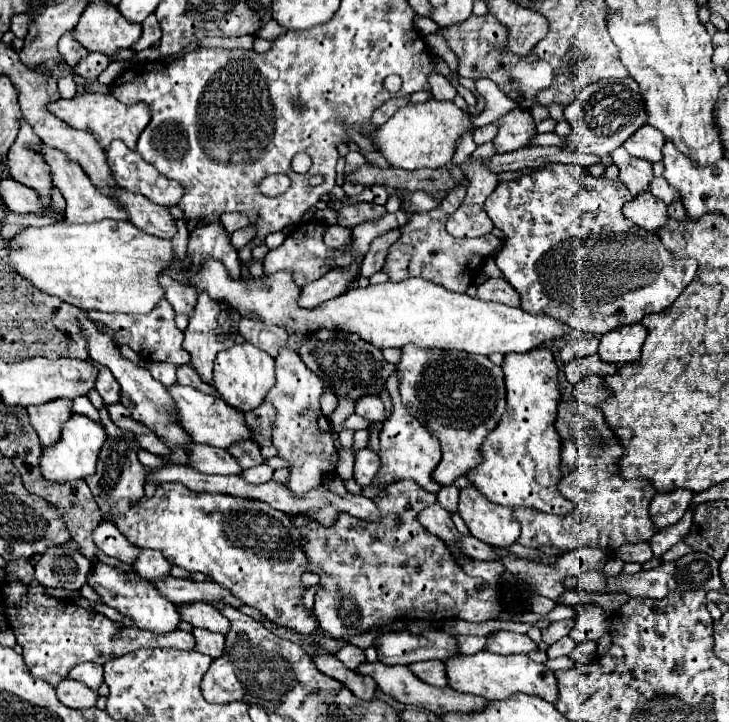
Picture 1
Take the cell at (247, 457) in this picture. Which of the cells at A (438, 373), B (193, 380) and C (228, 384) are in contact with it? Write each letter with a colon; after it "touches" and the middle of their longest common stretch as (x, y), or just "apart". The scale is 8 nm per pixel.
A: apart
B: apart
C: apart

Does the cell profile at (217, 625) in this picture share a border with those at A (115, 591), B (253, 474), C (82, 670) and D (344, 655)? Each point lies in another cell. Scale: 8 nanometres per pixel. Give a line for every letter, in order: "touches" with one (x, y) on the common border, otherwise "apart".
A: touches (177, 612)
B: apart
C: apart
D: apart

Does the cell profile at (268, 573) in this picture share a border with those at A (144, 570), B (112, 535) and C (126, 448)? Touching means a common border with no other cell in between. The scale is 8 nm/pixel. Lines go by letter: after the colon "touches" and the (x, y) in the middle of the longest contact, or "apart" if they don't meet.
A: touches (160, 552)
B: touches (124, 535)
C: touches (114, 506)

